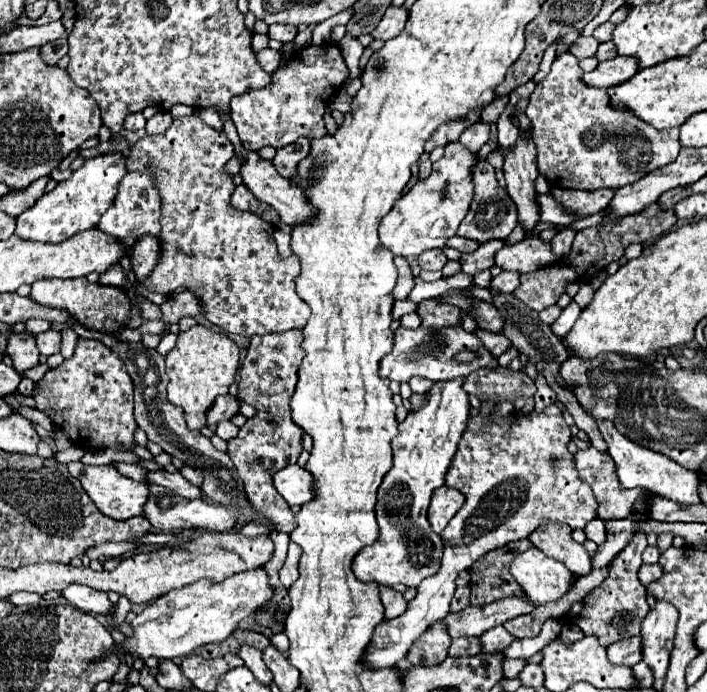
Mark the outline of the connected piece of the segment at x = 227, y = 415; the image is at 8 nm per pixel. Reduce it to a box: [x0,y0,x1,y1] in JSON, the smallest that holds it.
[206,395,238,425]

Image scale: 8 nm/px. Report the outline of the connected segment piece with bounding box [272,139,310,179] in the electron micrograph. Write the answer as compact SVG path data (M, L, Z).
M298 139L298 141L294 141L294 145L278 149L276 157L272 159L272 163L274 163L276 171L282 177L290 179L290 177L294 177L296 165L308 155L308 151L310 151L310 141L308 139Z

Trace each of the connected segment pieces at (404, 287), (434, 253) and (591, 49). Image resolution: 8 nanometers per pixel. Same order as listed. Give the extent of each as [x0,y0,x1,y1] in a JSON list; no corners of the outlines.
[[394,257,414,299],[418,249,446,271],[570,35,598,59]]

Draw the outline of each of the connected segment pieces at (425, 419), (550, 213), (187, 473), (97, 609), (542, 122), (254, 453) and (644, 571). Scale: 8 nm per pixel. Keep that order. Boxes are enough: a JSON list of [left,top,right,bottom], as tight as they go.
[[352,377,470,587],[536,193,576,225],[180,467,202,487],[62,585,116,615],[525,53,680,191],[228,329,304,533],[638,563,662,585]]

